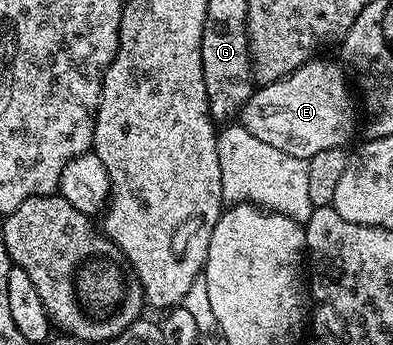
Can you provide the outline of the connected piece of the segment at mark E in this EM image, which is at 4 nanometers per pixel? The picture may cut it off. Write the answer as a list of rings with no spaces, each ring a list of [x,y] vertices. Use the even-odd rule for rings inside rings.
[[[319,59],[308,60],[284,80],[256,87],[239,111],[238,123],[253,138],[261,138],[261,142],[269,142],[269,146],[277,146],[277,150],[305,161],[311,160],[313,154],[321,154],[321,150],[343,148],[346,140],[357,132],[357,100],[344,65]]]

